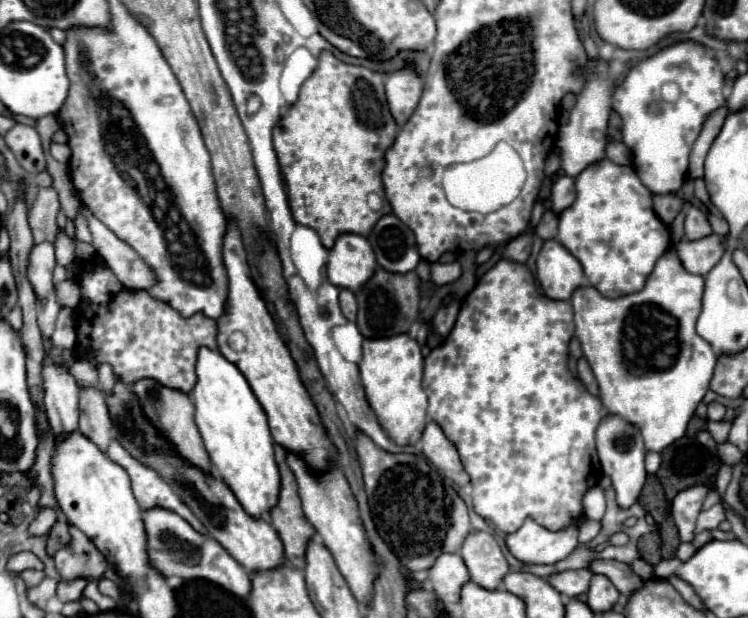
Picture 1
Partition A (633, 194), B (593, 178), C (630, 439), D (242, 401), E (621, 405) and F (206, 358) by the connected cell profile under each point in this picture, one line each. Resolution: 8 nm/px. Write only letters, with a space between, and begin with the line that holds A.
A B
C
D F
E

